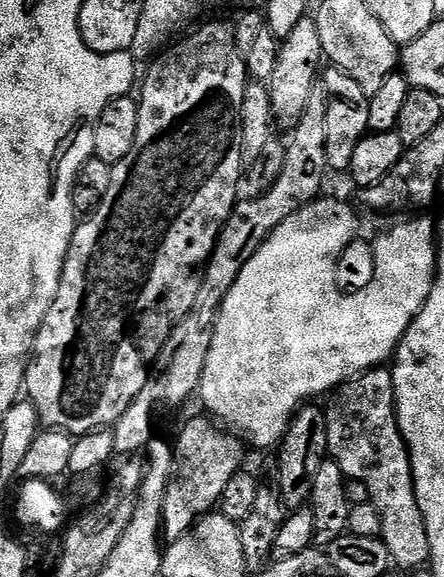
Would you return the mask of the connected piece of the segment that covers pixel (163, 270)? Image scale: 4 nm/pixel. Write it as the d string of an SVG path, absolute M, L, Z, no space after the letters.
M214 20L211 24L204 25L203 28L197 28L195 27L193 31L186 34L191 34L191 36L183 35L182 41L179 39L177 42L171 43L149 65L151 68L147 70L146 77L143 80L141 77L140 92L142 88L142 96L140 95L138 100L136 142L132 142L132 150L128 150L128 158L113 165L112 182L108 186L108 194L104 194L98 207L83 219L86 221L83 224L81 221L75 227L74 237L64 262L60 286L56 290L56 298L40 326L37 338L34 339L34 350L30 363L26 366L24 392L30 403L36 406L39 421L47 429L68 432L75 438L85 436L88 432L109 429L124 414L124 410L128 410L128 406L132 406L136 394L140 394L140 390L144 390L144 382L148 382L154 362L157 360L164 342L170 337L174 327L186 317L188 310L192 310L192 302L196 302L196 294L200 294L202 270L210 260L224 222L228 222L235 204L240 199L238 183L242 181L244 175L240 158L240 146L242 145L240 110L244 102L244 90L248 83L244 53L238 49L234 41L233 23L225 24L222 20Z

